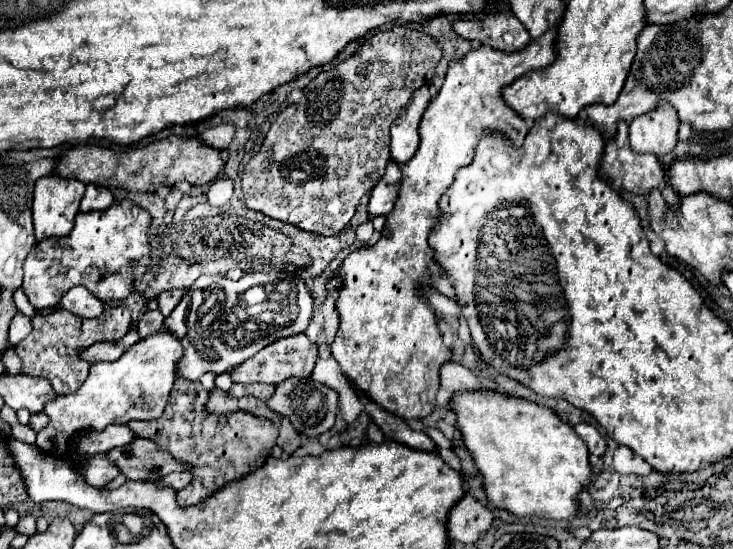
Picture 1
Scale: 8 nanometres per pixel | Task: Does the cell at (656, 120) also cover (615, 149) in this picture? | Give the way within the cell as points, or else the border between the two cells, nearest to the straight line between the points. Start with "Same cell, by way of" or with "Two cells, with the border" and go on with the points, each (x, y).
Two cells, with the border (629, 123), (630, 148), (633, 151), (636, 151), (637, 153), (652, 153), (660, 158)

